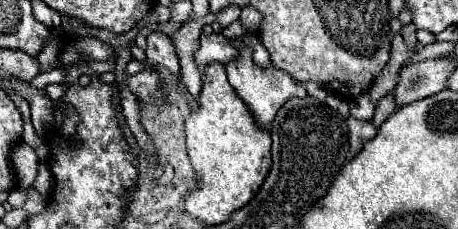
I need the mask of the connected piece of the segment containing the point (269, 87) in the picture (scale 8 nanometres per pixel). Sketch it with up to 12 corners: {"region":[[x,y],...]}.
{"region":[[239,39],[229,83],[257,125],[273,121],[291,97],[305,97],[289,75],[257,69]]}

